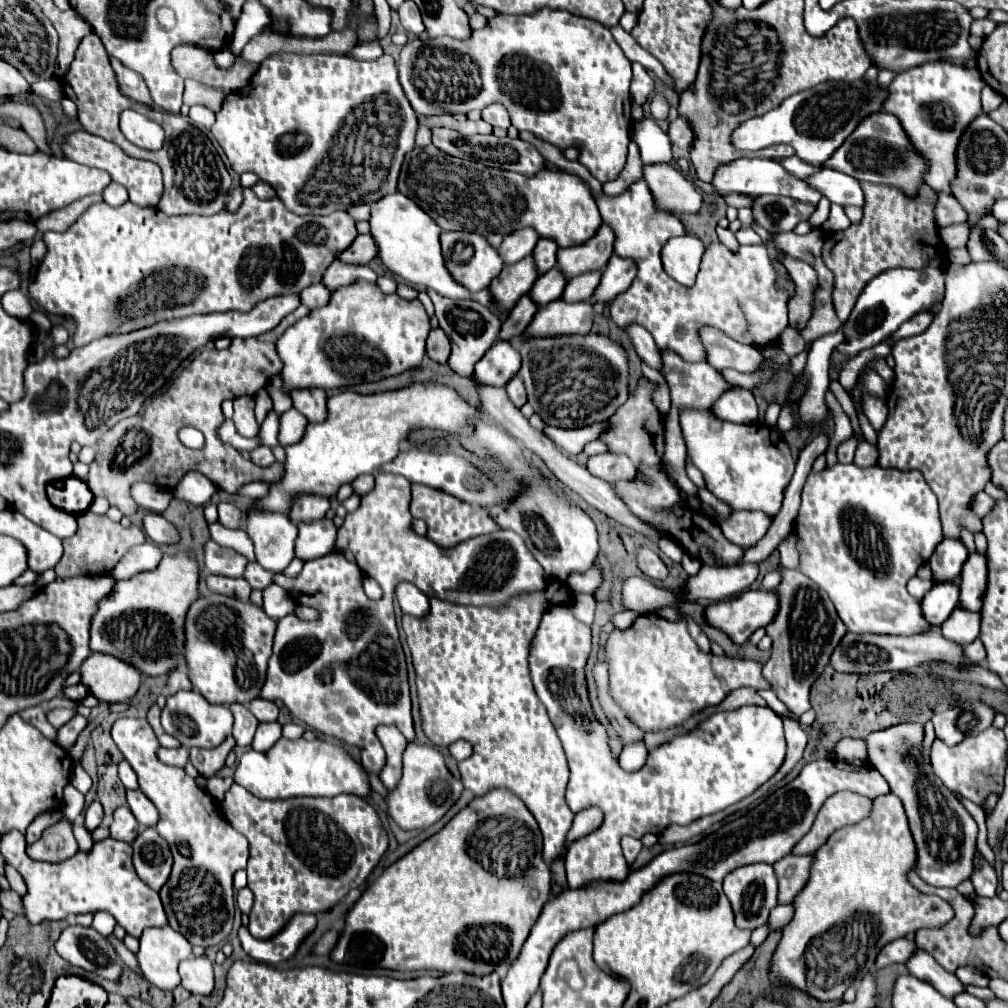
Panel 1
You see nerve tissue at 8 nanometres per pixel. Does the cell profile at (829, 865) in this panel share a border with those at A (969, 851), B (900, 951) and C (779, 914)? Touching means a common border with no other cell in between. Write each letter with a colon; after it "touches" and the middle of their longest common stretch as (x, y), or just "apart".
A: touches (908, 826)
B: touches (882, 948)
C: touches (793, 915)

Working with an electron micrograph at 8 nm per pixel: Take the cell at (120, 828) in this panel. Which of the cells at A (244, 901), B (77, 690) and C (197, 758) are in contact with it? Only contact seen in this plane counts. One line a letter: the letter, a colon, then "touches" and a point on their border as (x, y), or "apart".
A: apart
B: apart
C: apart

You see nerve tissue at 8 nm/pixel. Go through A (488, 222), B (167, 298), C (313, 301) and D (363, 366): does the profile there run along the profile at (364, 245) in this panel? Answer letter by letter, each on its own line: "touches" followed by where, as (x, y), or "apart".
A: apart
B: touches (349, 246)
C: apart
D: apart

